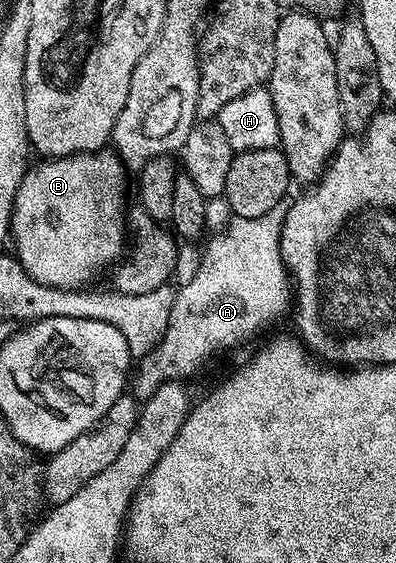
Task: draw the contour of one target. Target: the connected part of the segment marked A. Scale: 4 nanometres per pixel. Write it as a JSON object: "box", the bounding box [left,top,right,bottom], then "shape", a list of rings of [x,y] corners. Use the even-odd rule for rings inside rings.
{"box":[129,202,293,400],"shape":[[[278,202],[265,216],[256,218],[230,219],[231,223],[220,232],[216,238],[206,239],[207,247],[202,247],[200,268],[194,279],[185,287],[176,289],[173,300],[173,310],[169,317],[169,326],[161,342],[138,359],[133,370],[133,377],[129,382],[129,390],[136,399],[145,400],[153,396],[166,382],[187,380],[190,374],[199,370],[199,365],[210,354],[225,346],[235,346],[246,338],[254,336],[258,330],[269,325],[274,318],[279,317],[287,310],[287,305],[293,302],[293,283],[288,275],[287,266],[281,256],[281,232],[283,221],[287,216],[288,203]]]}

